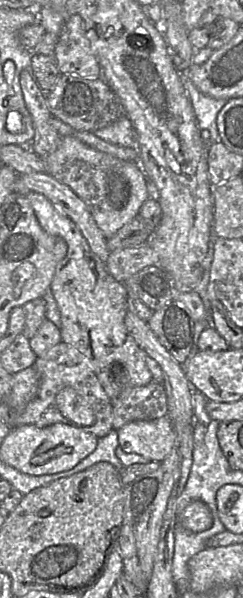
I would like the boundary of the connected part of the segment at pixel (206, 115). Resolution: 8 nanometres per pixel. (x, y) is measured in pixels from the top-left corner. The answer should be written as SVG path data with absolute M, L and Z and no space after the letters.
M190 70L182 73L183 82L187 95L195 113L197 124L200 130L208 130L210 132L210 141L214 145L218 141L218 129L216 118L219 111L227 103L226 99L217 99L201 92L190 79Z

